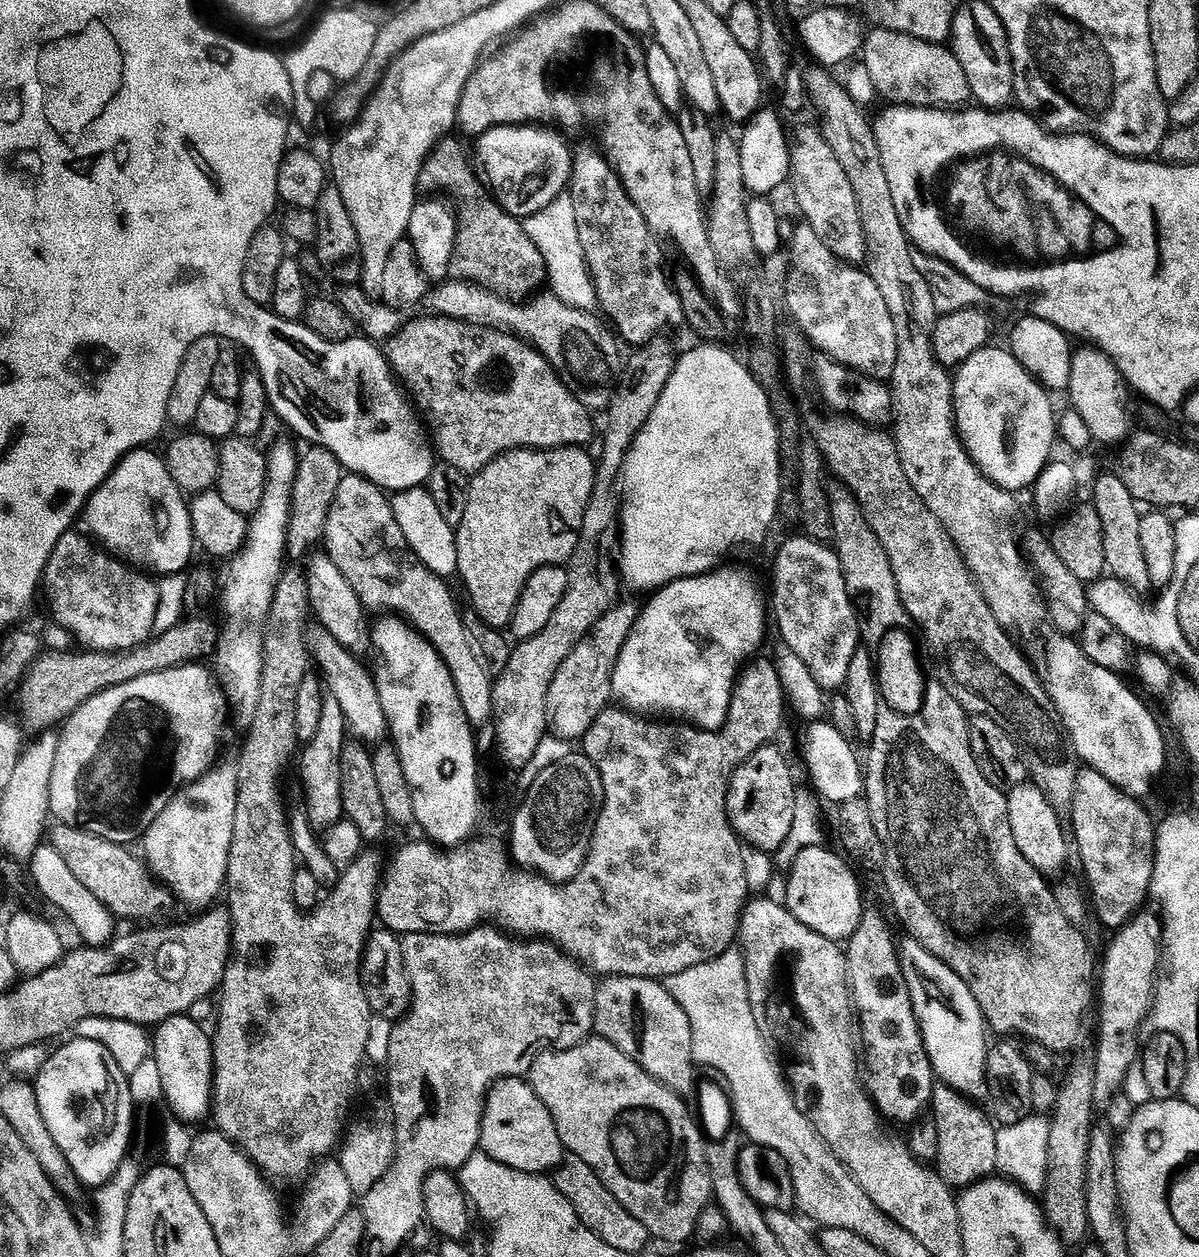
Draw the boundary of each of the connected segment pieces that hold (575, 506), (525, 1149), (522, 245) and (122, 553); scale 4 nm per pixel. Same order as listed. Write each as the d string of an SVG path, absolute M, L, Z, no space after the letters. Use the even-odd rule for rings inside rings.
M580 446L513 448L471 477L472 484L470 480L466 488L464 513L455 529L457 562L454 568L464 579L464 588L476 607L475 615L490 629L502 630L509 625L520 591L534 570L567 565L576 552L584 515L597 491L598 464L584 452L587 451Z
M505 1076L487 1089L480 1117L479 1147L491 1160L529 1174L544 1174L549 1171L547 1168L559 1169L566 1160L566 1149L551 1114L531 1083L518 1076Z
M456 148L449 154L448 164L452 168L444 164L436 168L435 159L430 158L420 172L420 184L445 188L448 192L464 192L460 196L460 212L458 208L451 275L457 281L484 288L501 300L524 302L535 297L545 287L548 270L538 246L524 232L523 223L505 211L491 195L480 196L486 192L485 185L479 175L472 173L468 156L462 149Z
M137 450L128 453L117 464L115 470L104 479L103 484L92 493L92 497L89 498L86 505L89 528L87 531L111 555L127 562L129 565L140 570L147 570L152 574L160 572L161 577L174 576L183 573L185 571L183 568L192 560L192 548L194 549L192 519L188 513L189 505L186 503L185 493L180 491L180 487L174 482L174 478L170 478L163 459L148 451L152 450Z

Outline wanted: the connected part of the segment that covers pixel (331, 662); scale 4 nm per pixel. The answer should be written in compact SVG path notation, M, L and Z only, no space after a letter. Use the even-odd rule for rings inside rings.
M318 631L311 633L310 644L313 651L324 654L324 682L329 693L341 704L343 714L346 717L345 727L353 739L359 740L366 746L378 744L386 740L390 729L388 717L381 704L380 693L376 688L375 679L360 666L359 662L350 654L351 651L341 647L332 635Z

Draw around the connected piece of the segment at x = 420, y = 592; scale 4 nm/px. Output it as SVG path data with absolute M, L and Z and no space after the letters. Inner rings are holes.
M344 474L337 493L334 494L333 504L329 508L323 530L322 548L333 560L334 566L342 573L346 582L349 583L355 595L369 604L381 604L384 608L393 608L393 613L407 618L421 633L432 632L440 644L448 644L444 636L460 636L460 631L465 625L460 620L460 612L448 593L448 588L434 574L429 574L418 563L415 556L406 551L402 526L398 526L398 518L394 518L391 499L386 495L385 489L372 483L362 474ZM404 576L420 576L424 584L416 584L416 588L404 588L400 580ZM412 604L420 608L420 612L412 612Z

